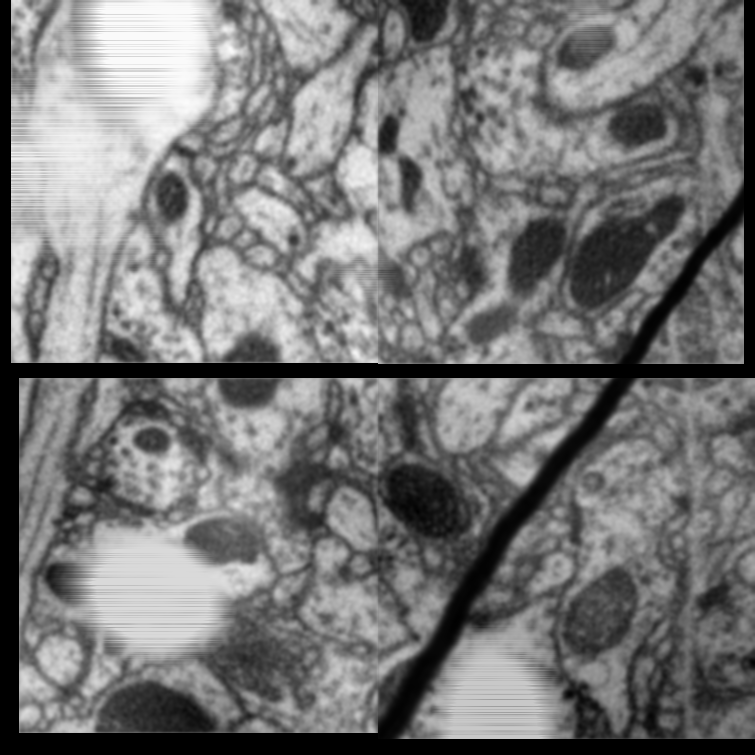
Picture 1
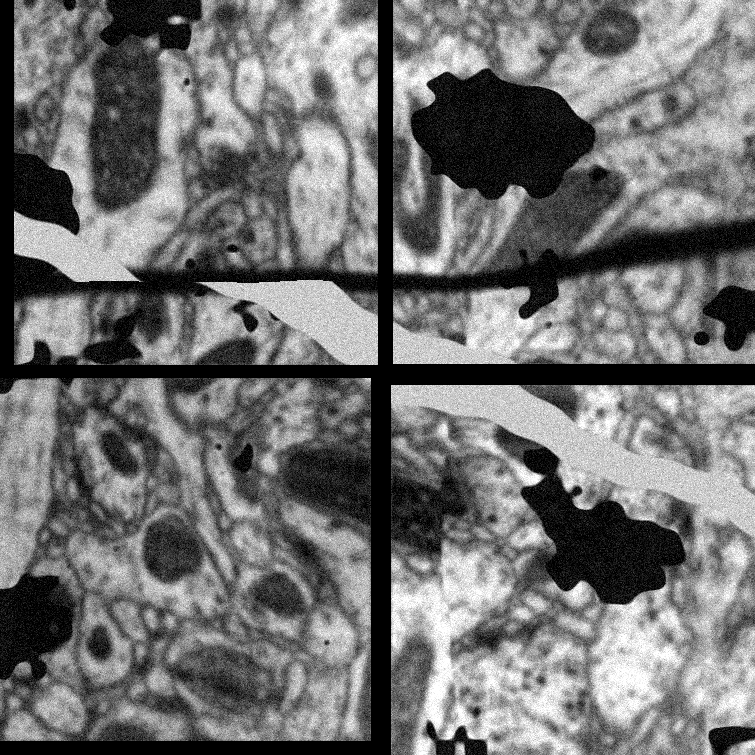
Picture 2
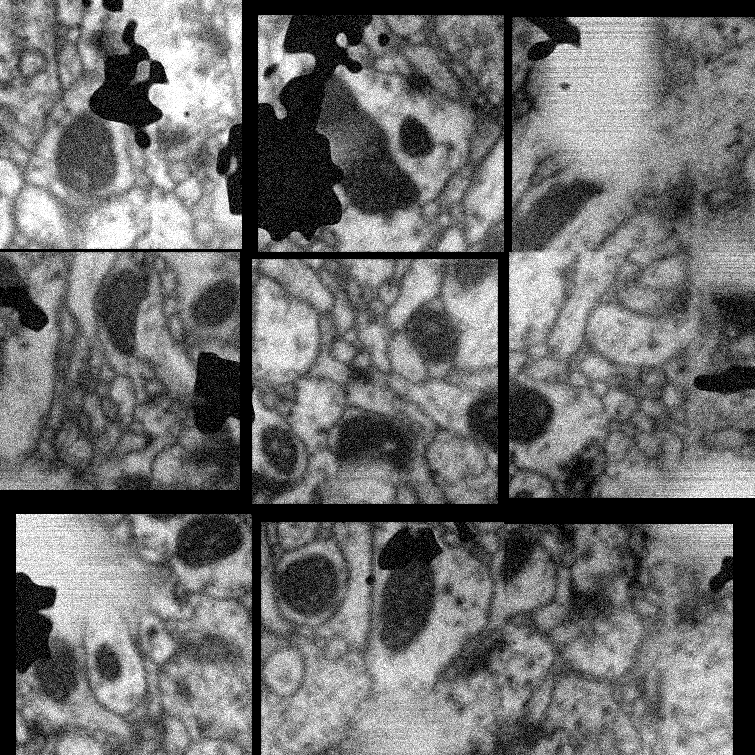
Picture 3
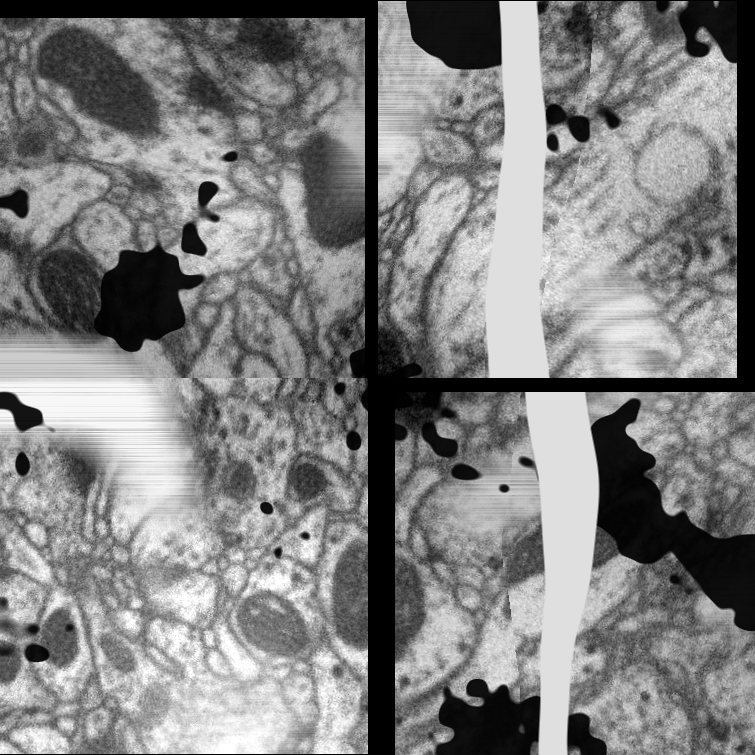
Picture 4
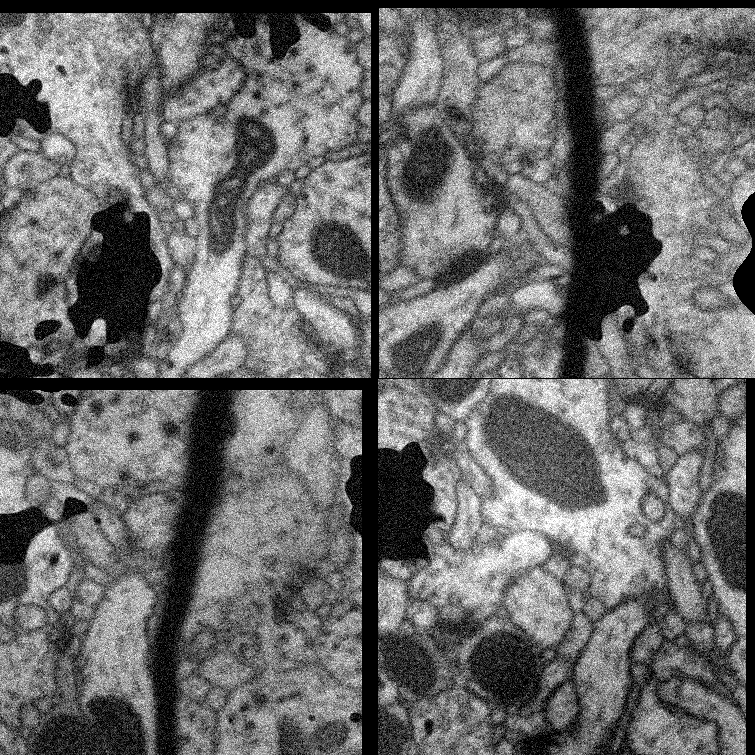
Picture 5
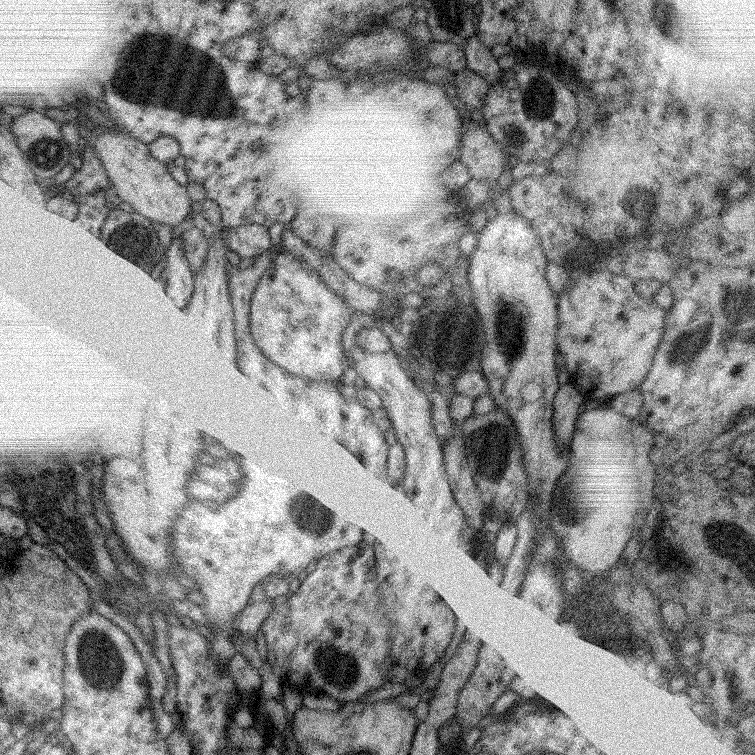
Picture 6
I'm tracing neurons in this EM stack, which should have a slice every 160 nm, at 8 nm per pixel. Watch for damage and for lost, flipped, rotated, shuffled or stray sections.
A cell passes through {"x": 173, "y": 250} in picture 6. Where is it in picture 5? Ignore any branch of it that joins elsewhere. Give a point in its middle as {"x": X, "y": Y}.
{"x": 562, "y": 710}

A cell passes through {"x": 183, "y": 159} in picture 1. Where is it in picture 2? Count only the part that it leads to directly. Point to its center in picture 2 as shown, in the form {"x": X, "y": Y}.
{"x": 155, "y": 335}

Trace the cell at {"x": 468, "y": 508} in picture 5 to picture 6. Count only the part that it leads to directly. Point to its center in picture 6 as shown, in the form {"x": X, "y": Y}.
{"x": 89, "y": 183}

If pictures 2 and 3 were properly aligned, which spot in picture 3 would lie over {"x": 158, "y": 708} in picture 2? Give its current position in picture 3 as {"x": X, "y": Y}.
{"x": 163, "y": 732}

